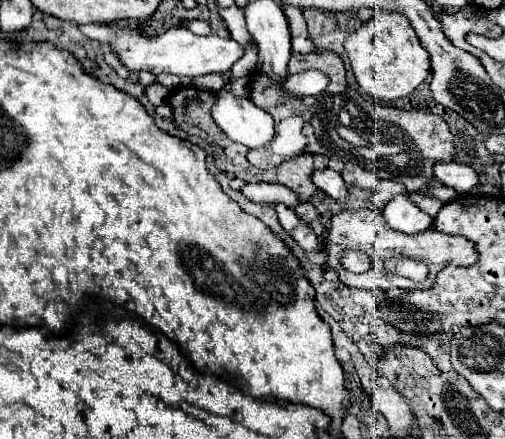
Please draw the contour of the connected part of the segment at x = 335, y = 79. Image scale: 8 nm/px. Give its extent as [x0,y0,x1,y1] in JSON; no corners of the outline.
[246,51,456,193]

